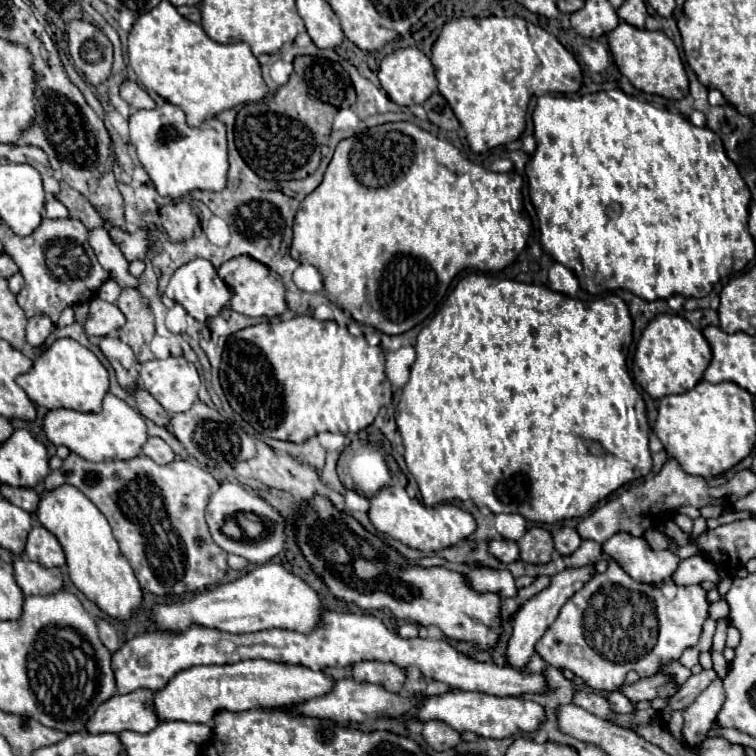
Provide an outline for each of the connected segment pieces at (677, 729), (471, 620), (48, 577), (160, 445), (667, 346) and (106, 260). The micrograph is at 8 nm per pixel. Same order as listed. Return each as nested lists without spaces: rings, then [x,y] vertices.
[[[681,711],[670,712],[670,722],[667,724],[668,730],[672,732],[672,736],[679,741],[683,740],[682,728],[684,724],[684,718]]]
[[[316,496],[312,504],[304,504],[296,530],[302,554],[336,598],[354,602],[362,610],[390,608],[392,616],[398,620],[438,626],[444,636],[470,642],[480,650],[496,646],[502,634],[500,596],[474,592],[460,572],[420,566],[404,570],[402,564],[396,562],[400,554],[392,546],[370,534],[352,516],[336,510],[322,496]]]
[[[18,558],[14,562],[14,576],[26,596],[32,596],[32,594],[48,596],[52,592],[62,590],[60,568],[42,568],[40,564],[26,558]]]
[[[148,438],[148,442],[144,444],[142,452],[148,458],[152,458],[156,464],[170,464],[176,458],[172,448],[162,438]]]
[[[658,314],[642,332],[634,352],[634,380],[652,396],[664,398],[668,394],[684,394],[692,390],[712,360],[712,350],[698,328],[676,314]]]
[[[104,228],[90,230],[90,246],[94,248],[98,262],[102,268],[110,274],[110,278],[120,286],[120,288],[138,288],[138,278],[128,272],[128,260],[120,252],[120,248],[112,242],[108,232]]]

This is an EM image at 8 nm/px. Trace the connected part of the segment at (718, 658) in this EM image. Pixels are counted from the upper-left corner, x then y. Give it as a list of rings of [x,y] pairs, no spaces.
[[[711,651],[711,657],[713,661],[713,669],[718,674],[720,679],[724,679],[729,670],[729,662],[726,662],[723,654],[717,651]]]

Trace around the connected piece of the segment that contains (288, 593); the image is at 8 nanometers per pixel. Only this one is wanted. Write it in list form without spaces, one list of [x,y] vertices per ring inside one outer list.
[[[268,562],[256,566],[252,572],[234,582],[218,584],[212,590],[200,592],[192,600],[180,604],[158,604],[152,612],[152,620],[158,630],[168,632],[182,632],[192,624],[200,624],[232,634],[260,632],[268,628],[286,628],[308,634],[318,626],[320,614],[322,606],[318,594],[280,564]]]

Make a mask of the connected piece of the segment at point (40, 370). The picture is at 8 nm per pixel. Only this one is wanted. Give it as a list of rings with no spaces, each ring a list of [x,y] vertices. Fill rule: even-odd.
[[[60,338],[34,360],[30,372],[16,378],[16,384],[28,394],[34,404],[48,410],[70,408],[78,412],[100,412],[102,400],[108,394],[110,380],[108,370],[94,352],[90,352],[72,338]]]

